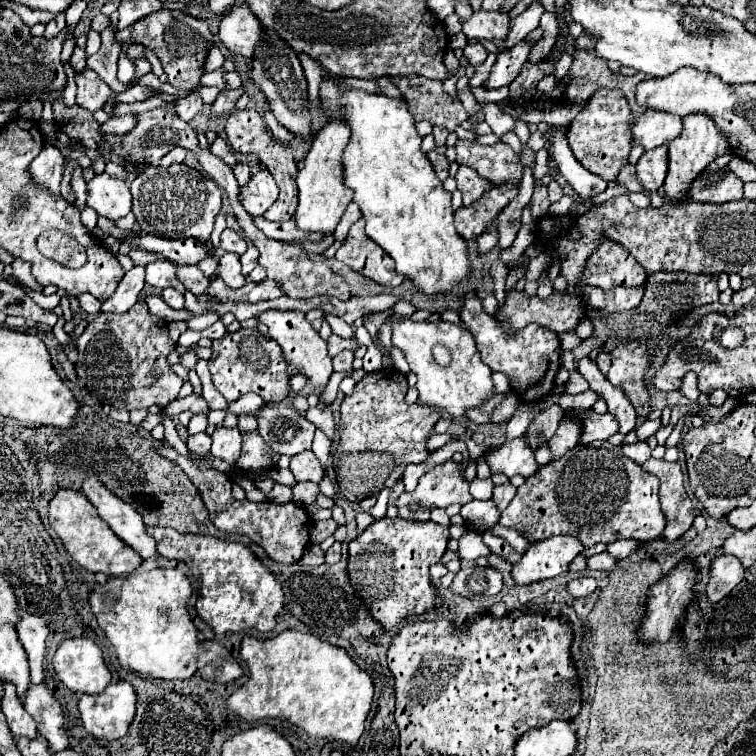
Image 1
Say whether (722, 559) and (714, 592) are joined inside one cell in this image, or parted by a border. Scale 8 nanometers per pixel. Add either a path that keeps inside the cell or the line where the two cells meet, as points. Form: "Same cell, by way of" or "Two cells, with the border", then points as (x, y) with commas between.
Same cell, by way of (720, 576)

